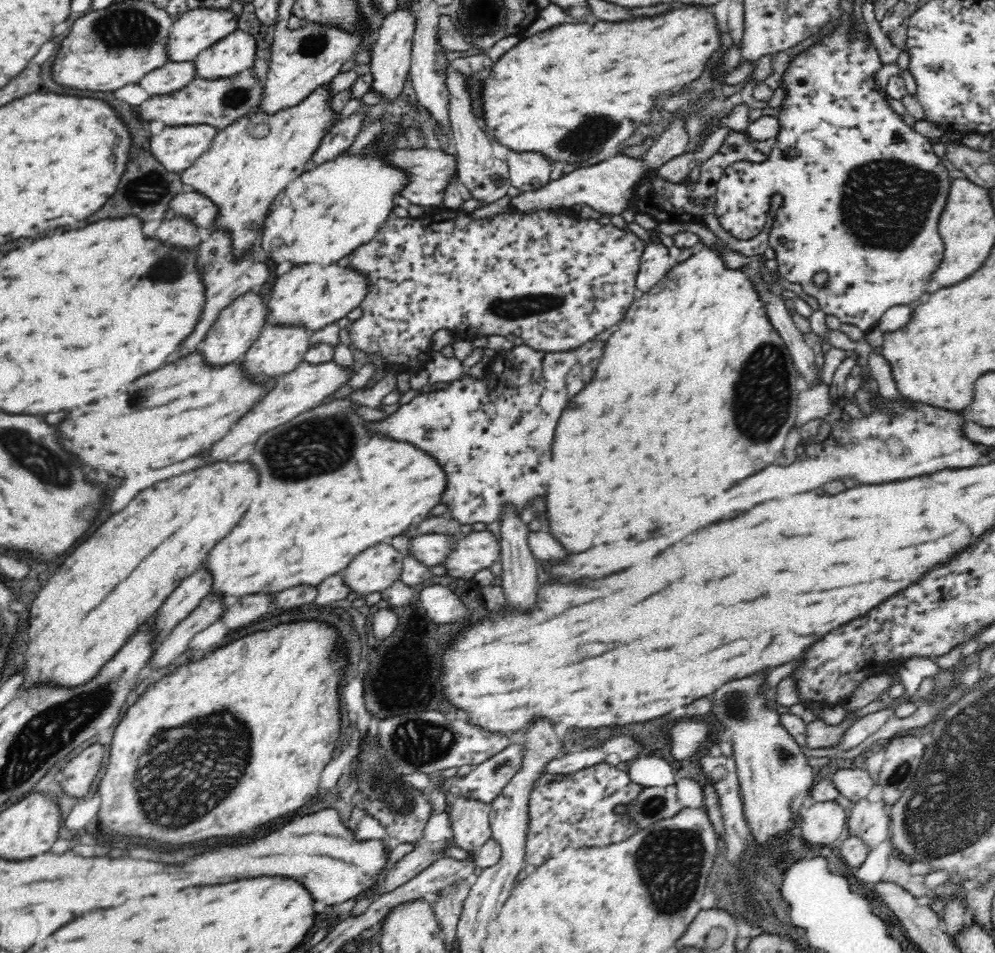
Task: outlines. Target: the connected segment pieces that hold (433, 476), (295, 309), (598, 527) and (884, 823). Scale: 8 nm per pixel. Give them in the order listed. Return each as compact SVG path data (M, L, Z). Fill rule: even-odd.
M334 400L329 405L316 406L309 411L303 412L301 415L295 416L292 420L269 430L262 434L258 442L254 444L248 460L248 464L254 466L256 470L256 488L254 488L254 500L248 508L248 512L242 516L242 520L232 528L232 532L228 536L224 536L212 550L210 556L206 556L204 560L204 568L210 572L212 584L209 592L214 596L221 596L227 601L242 598L242 596L250 596L250 594L272 594L275 595L288 588L296 588L296 586L318 586L322 581L330 576L339 574L343 568L346 568L352 559L362 551L371 546L388 542L395 535L401 534L412 522L414 516L423 516L427 518L429 510L439 503L440 494L444 490L445 472L436 466L433 458L428 458L422 450L418 450L415 446L402 442L390 442L390 440L382 440L382 438L372 438L366 436L365 430L366 420L360 419L357 415L348 410L348 405L355 403L349 400ZM292 472L300 478L300 480L292 480Z
M336 263L330 265L302 264L293 266L288 272L283 273L272 284L266 300L266 325L272 327L293 328L300 327L311 334L336 323L345 318L346 314L362 304L366 294L367 284L365 278L353 271L353 268L340 267Z
M707 247L692 254L691 257L674 265L658 284L655 284L648 292L638 294L633 304L630 305L629 311L626 312L624 320L617 323L618 328L610 334L606 346L604 346L604 354L602 354L602 362L598 364L598 370L594 372L592 380L586 384L586 388L582 388L582 392L578 392L578 396L574 396L566 408L566 412L562 411L558 418L558 428L554 430L554 444L552 444L552 462L554 466L558 466L558 474L562 478L564 476L574 476L576 480L588 480L590 486L592 482L598 482L594 486L598 486L592 494L596 496L588 496L584 506L570 506L562 502L560 498L550 498L552 494L552 484L546 492L546 522L548 522L548 530L550 534L562 545L568 554L580 554L586 552L588 548L594 546L606 546L606 544L614 544L618 548L624 546L626 556L634 558L632 566L626 566L622 570L616 570L612 574L606 576L614 576L618 572L630 572L630 568L646 568L648 560L652 560L654 556L658 556L660 552L664 552L666 548L670 548L672 544L680 542L698 527L709 526L718 520L706 520L706 510L708 510L708 500L710 498L718 498L722 492L726 492L728 488L732 488L738 480L744 480L748 476L758 474L760 470L764 470L768 464L772 464L774 460L780 456L786 436L790 432L790 428L796 423L797 418L797 398L799 392L796 390L796 380L800 374L795 368L793 358L788 348L782 342L782 338L778 332L772 327L770 321L766 319L766 309L762 305L762 301L758 299L757 292L754 292L750 281L745 274L739 270L726 269L718 257L718 253L710 251ZM750 356L750 374L752 378L738 378L736 368Z
M862 799L849 811L846 826L849 836L859 838L872 853L889 836L889 807L881 802Z

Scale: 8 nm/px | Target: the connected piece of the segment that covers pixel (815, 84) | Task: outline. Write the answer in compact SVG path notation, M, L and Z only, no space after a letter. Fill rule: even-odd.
M841 23L834 26L828 34L818 38L816 42L794 55L788 66L781 74L781 88L784 88L784 100L779 107L777 120L779 121L778 134L771 148L768 158L764 162L746 162L738 160L731 164L717 182L716 216L720 219L722 227L732 236L748 240L766 228L768 233L768 246L775 252L775 266L782 278L794 284L800 284L806 296L812 296L822 307L822 312L829 316L836 316L842 324L852 324L863 332L876 326L884 312L892 306L907 305L917 301L922 295L924 284L931 280L937 264L941 261L944 252L944 243L937 232L938 219L946 204L951 183L948 181L948 171L941 163L941 158L933 151L933 143L923 137L913 126L908 125L902 116L892 109L888 93L876 83L876 73L882 68L880 53L874 46L874 41L869 33L860 30L857 24ZM894 132L901 132L904 138L898 143L892 140ZM780 194L782 205L776 213L770 212L770 196ZM818 272L826 274L826 282L819 286L814 282Z

